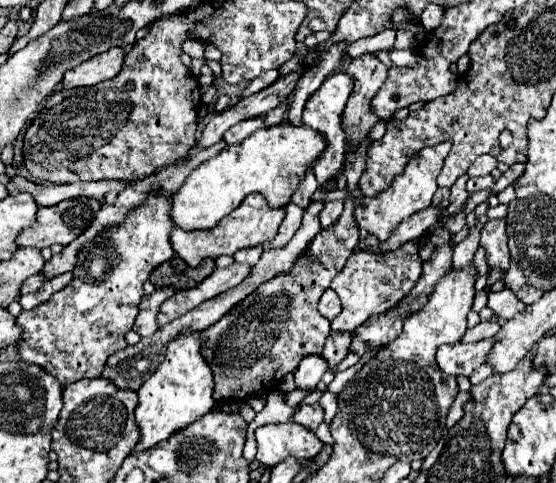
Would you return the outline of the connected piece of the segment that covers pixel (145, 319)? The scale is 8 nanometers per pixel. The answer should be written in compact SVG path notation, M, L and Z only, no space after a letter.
M159 288L149 296L143 296L141 304L139 304L139 316L137 316L137 326L133 326L133 330L139 336L153 336L153 332L159 328L157 324L157 314L159 314L159 306L171 298L177 290L175 288Z

